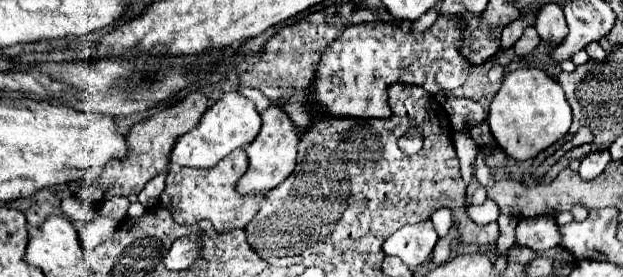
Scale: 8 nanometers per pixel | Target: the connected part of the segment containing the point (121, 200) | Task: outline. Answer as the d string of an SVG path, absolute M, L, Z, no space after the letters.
M110 197L108 201L102 203L98 215L100 217L112 217L116 221L122 221L126 217L128 207L130 207L130 201L126 197Z

